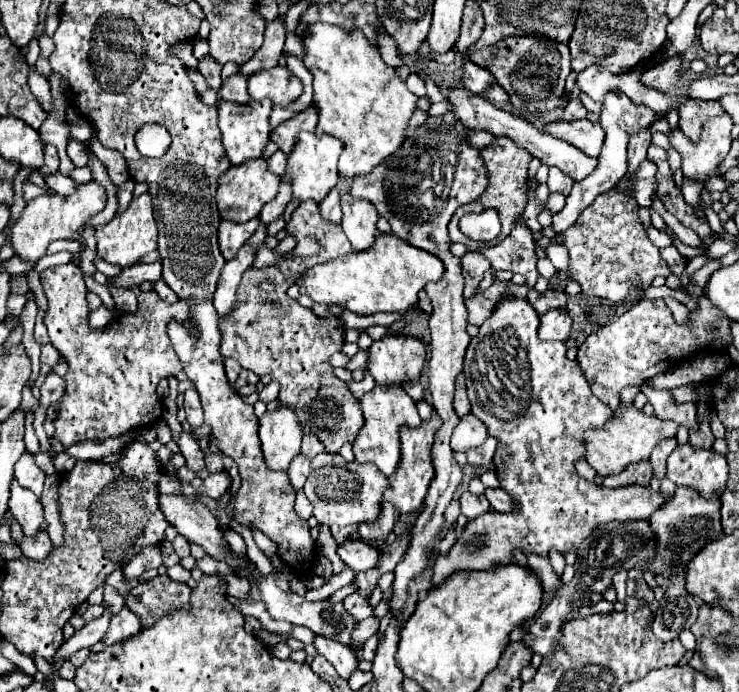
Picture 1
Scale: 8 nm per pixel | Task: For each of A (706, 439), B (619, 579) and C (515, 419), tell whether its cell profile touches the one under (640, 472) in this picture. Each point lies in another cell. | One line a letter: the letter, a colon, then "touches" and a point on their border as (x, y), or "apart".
A: apart
B: apart
C: touches (625, 485)

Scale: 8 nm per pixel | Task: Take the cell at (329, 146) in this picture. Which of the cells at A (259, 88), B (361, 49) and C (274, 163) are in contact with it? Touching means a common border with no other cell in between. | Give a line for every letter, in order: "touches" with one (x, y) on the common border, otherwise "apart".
A: apart
B: touches (342, 150)
C: touches (285, 167)

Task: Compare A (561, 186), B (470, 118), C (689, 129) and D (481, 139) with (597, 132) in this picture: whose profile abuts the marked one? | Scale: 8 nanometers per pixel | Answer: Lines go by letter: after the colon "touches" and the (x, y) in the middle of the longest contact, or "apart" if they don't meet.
A: apart
B: touches (569, 143)
C: apart
D: apart

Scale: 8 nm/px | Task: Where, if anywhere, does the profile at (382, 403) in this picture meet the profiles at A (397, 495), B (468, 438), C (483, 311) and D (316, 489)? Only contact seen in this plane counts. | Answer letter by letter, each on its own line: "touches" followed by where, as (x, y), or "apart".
A: touches (400, 446)
B: apart
C: apart
D: touches (373, 466)

